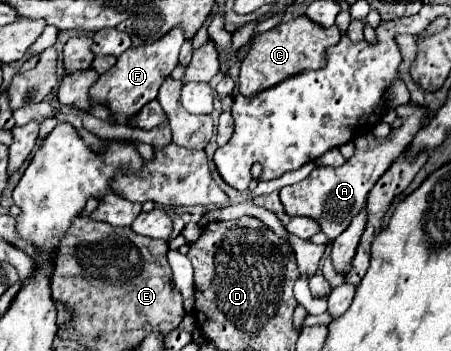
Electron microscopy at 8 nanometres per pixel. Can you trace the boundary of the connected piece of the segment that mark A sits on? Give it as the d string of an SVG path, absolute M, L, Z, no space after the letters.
M403 104L397 106L397 116L403 118L403 126L393 130L387 138L375 138L371 132L365 136L357 136L355 140L355 154L351 160L347 160L339 168L331 166L317 166L303 182L281 188L281 204L289 216L307 216L317 220L319 228L327 236L339 236L351 220L359 214L359 210L365 206L367 194L375 186L375 182L387 172L391 162L405 152L405 148L411 144L413 136L421 130L421 122L427 120L427 108L417 104Z

